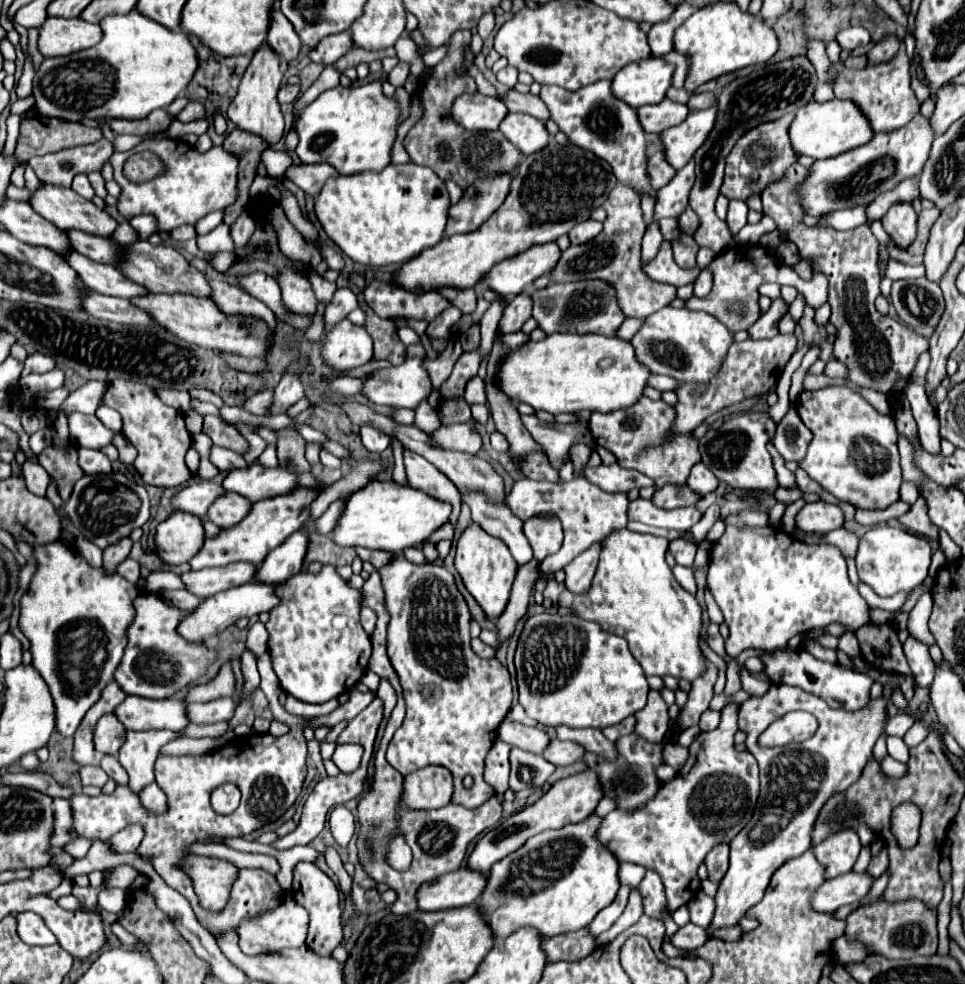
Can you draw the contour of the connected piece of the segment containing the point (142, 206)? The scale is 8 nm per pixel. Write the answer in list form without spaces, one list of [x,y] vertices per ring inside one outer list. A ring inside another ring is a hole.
[[[146,140],[138,144],[136,148],[128,152],[114,152],[110,156],[110,164],[114,168],[114,180],[122,188],[122,194],[118,196],[118,212],[130,220],[140,214],[150,214],[158,222],[158,232],[170,232],[178,226],[190,224],[196,226],[200,218],[204,218],[212,210],[224,210],[236,200],[236,176],[238,176],[238,160],[228,154],[222,146],[212,146],[208,152],[198,152],[194,146],[178,140]],[[140,150],[152,150],[160,156],[160,160],[166,164],[166,172],[150,182],[144,184],[132,184],[122,174],[124,162],[140,152]]]

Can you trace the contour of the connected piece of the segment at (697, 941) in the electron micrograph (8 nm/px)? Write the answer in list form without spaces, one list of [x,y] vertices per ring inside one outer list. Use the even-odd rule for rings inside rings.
[[[688,922],[686,926],[678,928],[678,932],[670,938],[670,942],[676,948],[686,948],[686,950],[694,950],[698,946],[702,946],[706,942],[706,930]]]

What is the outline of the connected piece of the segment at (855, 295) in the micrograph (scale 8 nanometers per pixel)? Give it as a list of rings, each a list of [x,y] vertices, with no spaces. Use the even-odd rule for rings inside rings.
[[[800,164],[790,166],[784,172],[784,178],[770,182],[762,190],[764,214],[774,218],[780,230],[788,232],[788,240],[792,240],[804,260],[814,256],[814,268],[828,276],[830,280],[830,298],[832,306],[830,324],[836,326],[836,342],[834,342],[834,358],[844,362],[848,368],[848,382],[858,388],[868,388],[882,392],[886,396],[894,394],[894,384],[900,378],[910,378],[920,354],[928,352],[928,338],[918,336],[908,326],[892,320],[890,316],[882,316],[874,308],[876,296],[880,296],[880,268],[878,268],[878,246],[880,242],[870,232],[870,226],[858,226],[848,232],[838,232],[832,228],[808,228],[802,224],[802,206],[798,204],[798,196],[794,192],[794,184],[798,184],[806,174],[806,168]]]

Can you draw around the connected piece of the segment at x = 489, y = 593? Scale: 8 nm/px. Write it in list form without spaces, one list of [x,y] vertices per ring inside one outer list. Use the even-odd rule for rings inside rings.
[[[470,524],[464,530],[464,534],[460,536],[460,540],[458,540],[454,566],[456,566],[458,574],[460,574],[466,590],[480,604],[480,608],[484,610],[488,620],[496,620],[504,612],[504,608],[508,604],[512,582],[514,582],[516,568],[518,568],[514,558],[510,556],[508,546],[500,538],[494,538],[494,536],[486,534],[478,524]]]

